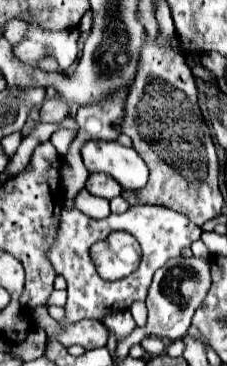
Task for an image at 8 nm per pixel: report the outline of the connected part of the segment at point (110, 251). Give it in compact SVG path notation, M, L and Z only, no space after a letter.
M113 231L101 243L95 243L91 249L91 259L97 267L97 273L105 281L117 281L127 277L139 267L141 247L133 235L125 231Z

